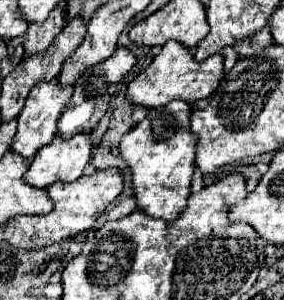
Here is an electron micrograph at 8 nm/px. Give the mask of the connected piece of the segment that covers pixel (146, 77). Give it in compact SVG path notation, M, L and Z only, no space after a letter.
M167 41L161 53L151 61L151 65L127 85L127 101L145 109L155 109L175 99L183 99L185 103L193 105L195 101L209 97L217 89L221 77L223 77L223 55L213 55L197 63L187 47L183 47L177 41Z

